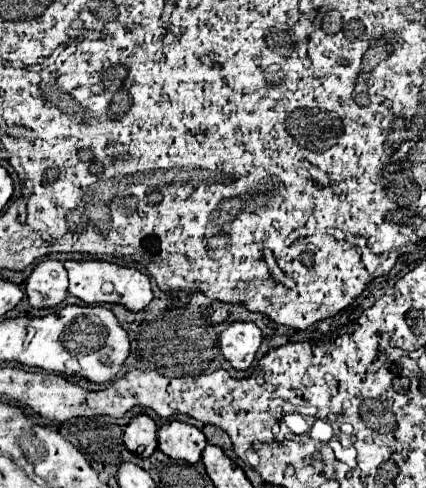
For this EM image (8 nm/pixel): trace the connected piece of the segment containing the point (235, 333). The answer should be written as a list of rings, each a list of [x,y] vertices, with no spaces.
[[[234,322],[230,324],[220,338],[220,348],[224,358],[234,370],[248,370],[254,362],[254,356],[260,348],[262,332],[252,322]]]

